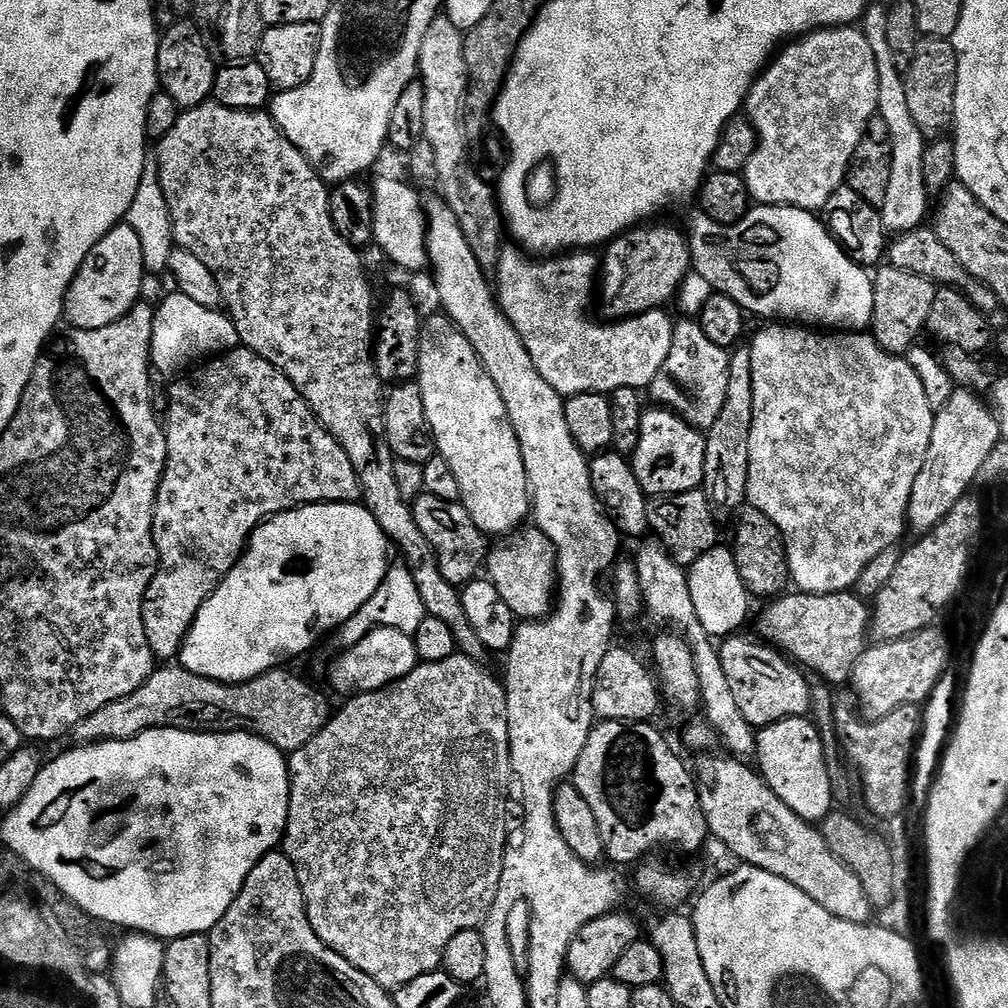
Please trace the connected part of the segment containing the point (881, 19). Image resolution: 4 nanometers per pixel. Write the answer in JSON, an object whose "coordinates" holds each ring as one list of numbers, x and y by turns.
{"coordinates":[[873,3,862,17,862,31,870,42,870,50,874,50,874,58,878,66,878,114,882,122,886,122,886,130,890,130,892,139,892,165,890,166,890,187,886,189,886,202,879,208,880,217,889,233,899,234,921,227,925,223,924,215,929,215,928,199,930,193,924,182,922,166,926,139,914,124,910,114,909,103,906,102,904,89,905,77,896,56,890,54,890,42,886,42,886,14,888,8]]}

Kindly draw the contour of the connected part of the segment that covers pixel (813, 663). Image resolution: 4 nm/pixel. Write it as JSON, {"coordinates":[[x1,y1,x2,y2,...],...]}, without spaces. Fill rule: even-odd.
{"coordinates":[[799,590,793,593,793,596,784,594,769,603,772,605,756,620,755,635,813,677,820,676,816,678,823,683,847,685,858,658,862,658,864,649,870,644,872,613,869,605,852,590,830,594]]}

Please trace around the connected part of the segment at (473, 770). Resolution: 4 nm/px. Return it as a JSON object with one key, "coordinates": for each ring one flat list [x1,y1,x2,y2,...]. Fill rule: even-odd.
{"coordinates":[[459,654,433,664,417,663,416,669,403,676,398,682,388,684,385,688,379,688,373,692,362,692,345,699,348,701,341,706,340,713,337,716,335,713,329,719,327,726,314,738,310,738,310,742,306,742,306,746,302,746,287,757,288,777,290,778,290,814,288,815,288,825,284,831,282,851,285,856,290,858,294,870,298,874,298,882,302,886,304,895,304,909,308,911,310,926,326,947,337,952,342,958,346,958,346,962,350,962,350,966,362,970,362,974,374,978,374,982,378,982,389,990,406,986,406,982,414,982,414,978,418,978,422,974,437,971,444,962,446,942,450,942,450,938,454,938,454,934,462,934,462,930,479,929,483,925,484,919,487,918,488,911,492,909,492,903,498,894,498,882,502,878,504,854,510,844,510,839,508,840,508,783,513,783,514,773,510,754,510,738,508,737,508,695,504,693,503,683,497,677,495,680,484,667,483,663]]}

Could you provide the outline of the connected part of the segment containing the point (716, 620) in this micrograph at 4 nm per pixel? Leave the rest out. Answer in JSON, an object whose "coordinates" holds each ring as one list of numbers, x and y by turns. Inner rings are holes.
{"coordinates":[[717,546,706,550,698,562,687,569,690,586,690,602,694,602,694,614,698,614,698,622,702,622,702,630,706,630,709,638,727,638,739,633,740,628,748,620,748,587,742,582,742,574,738,574,736,554,731,547]]}

